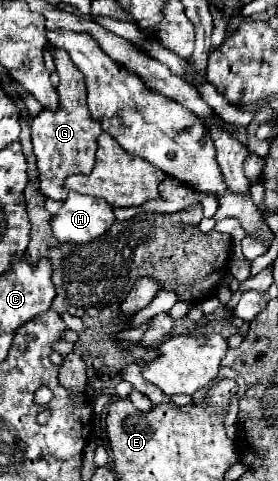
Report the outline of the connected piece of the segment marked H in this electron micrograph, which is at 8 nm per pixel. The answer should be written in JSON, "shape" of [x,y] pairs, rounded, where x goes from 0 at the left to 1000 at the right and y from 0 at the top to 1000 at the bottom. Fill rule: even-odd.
{"shape":[[[252,399],[245,412],[223,420],[223,432],[187,449],[180,466],[187,466],[187,486],[216,503],[324,503],[324,499],[367,491],[410,466],[410,457],[417,453],[410,453],[403,428],[381,424],[381,416]]]}

